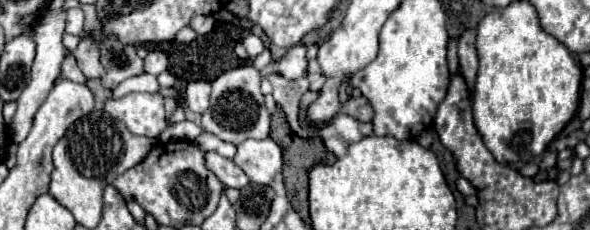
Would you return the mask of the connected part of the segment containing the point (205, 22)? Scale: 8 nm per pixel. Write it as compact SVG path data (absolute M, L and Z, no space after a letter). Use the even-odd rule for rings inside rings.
M193 16L191 18L191 28L197 32L197 34L207 34L211 28L213 28L213 16Z

